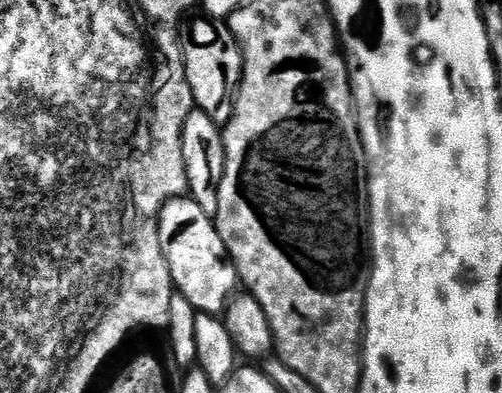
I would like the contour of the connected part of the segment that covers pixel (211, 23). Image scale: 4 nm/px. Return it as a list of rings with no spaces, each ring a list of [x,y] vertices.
[[[200,18],[194,23],[186,22],[183,27],[187,81],[191,85],[196,110],[206,111],[218,124],[224,125],[233,116],[235,99],[231,92],[241,85],[241,45],[231,33],[228,22]]]

